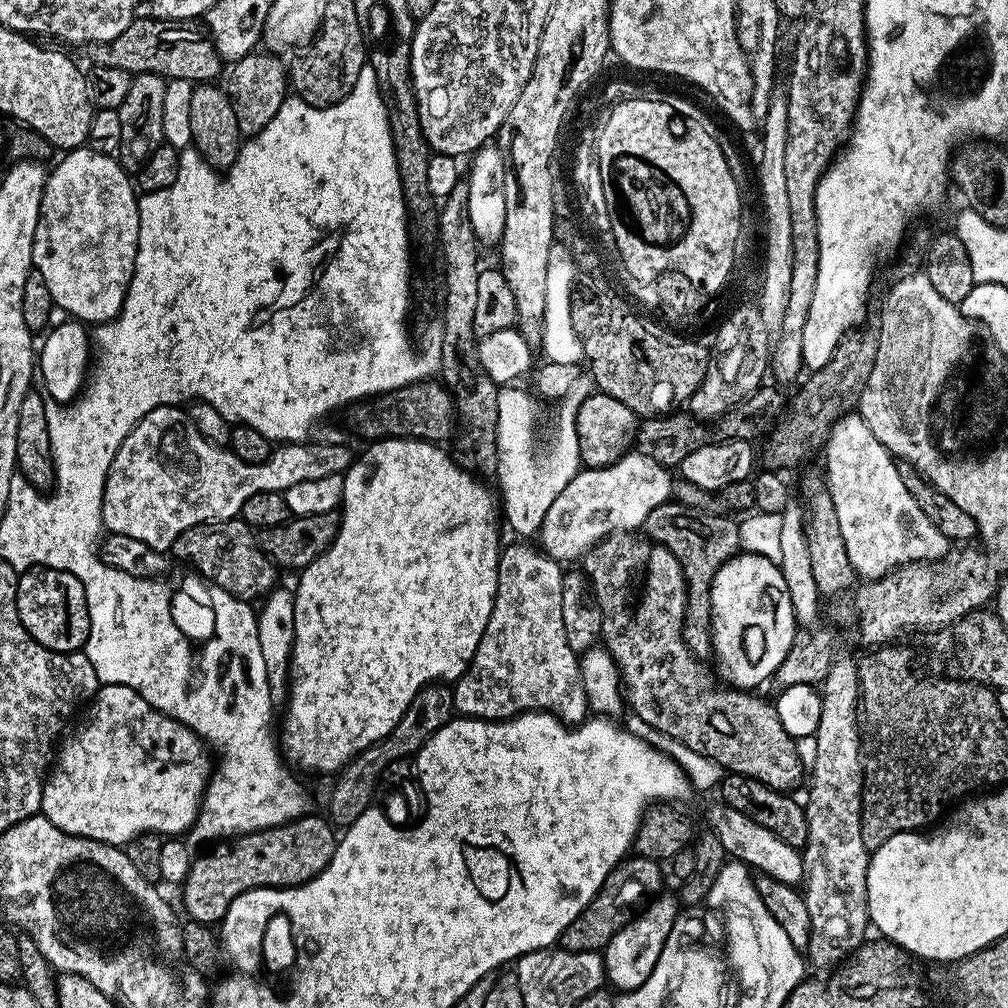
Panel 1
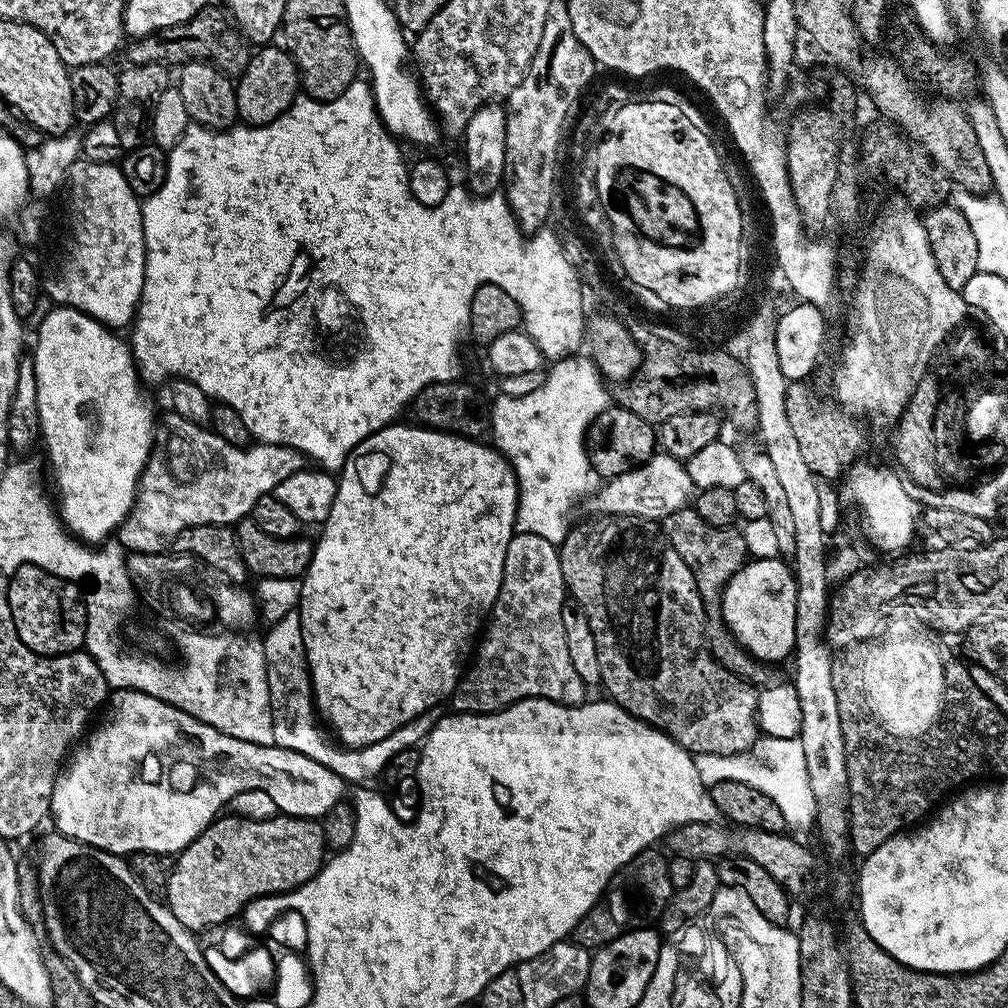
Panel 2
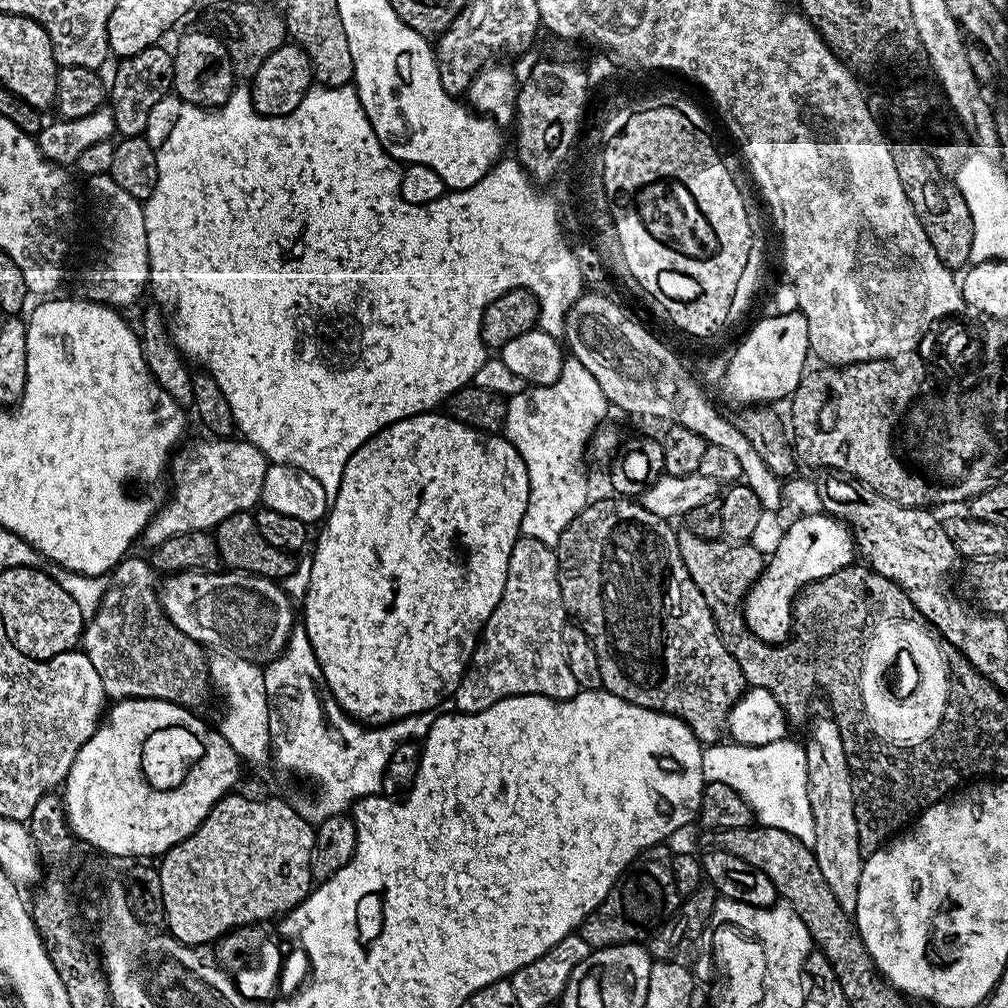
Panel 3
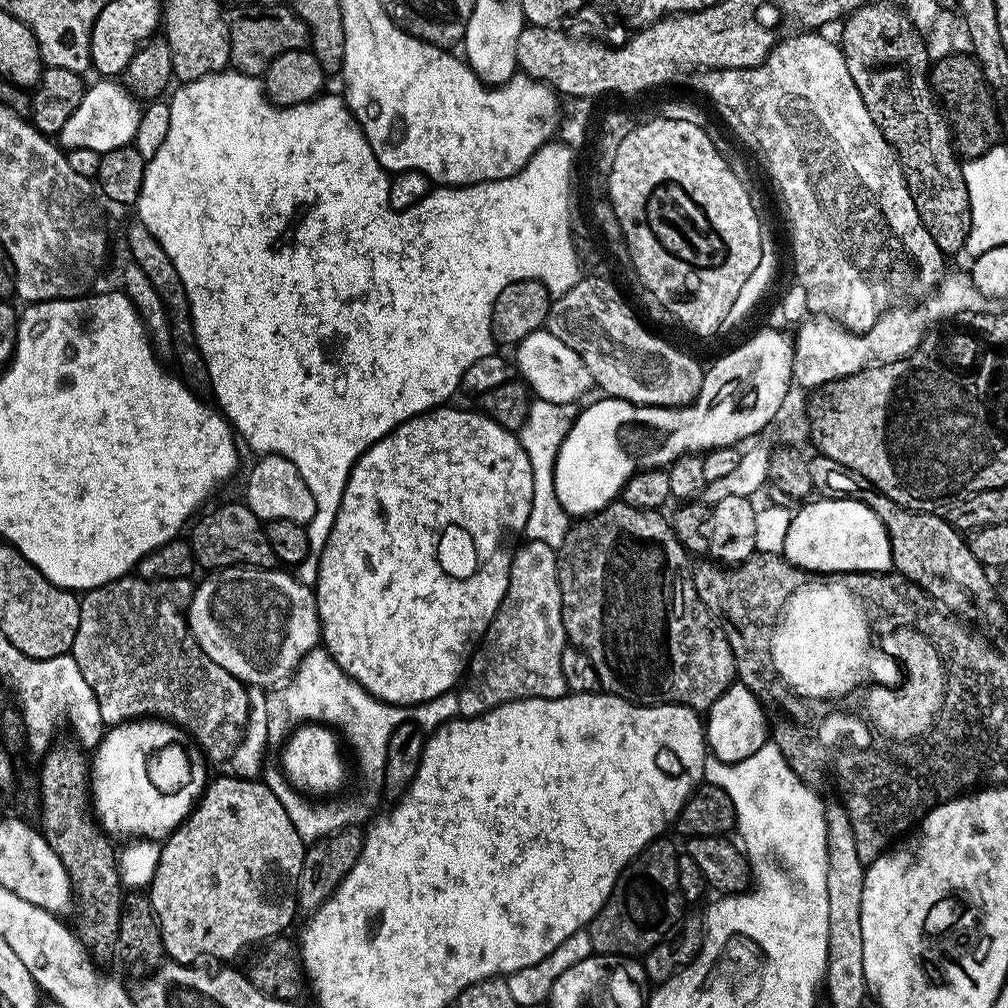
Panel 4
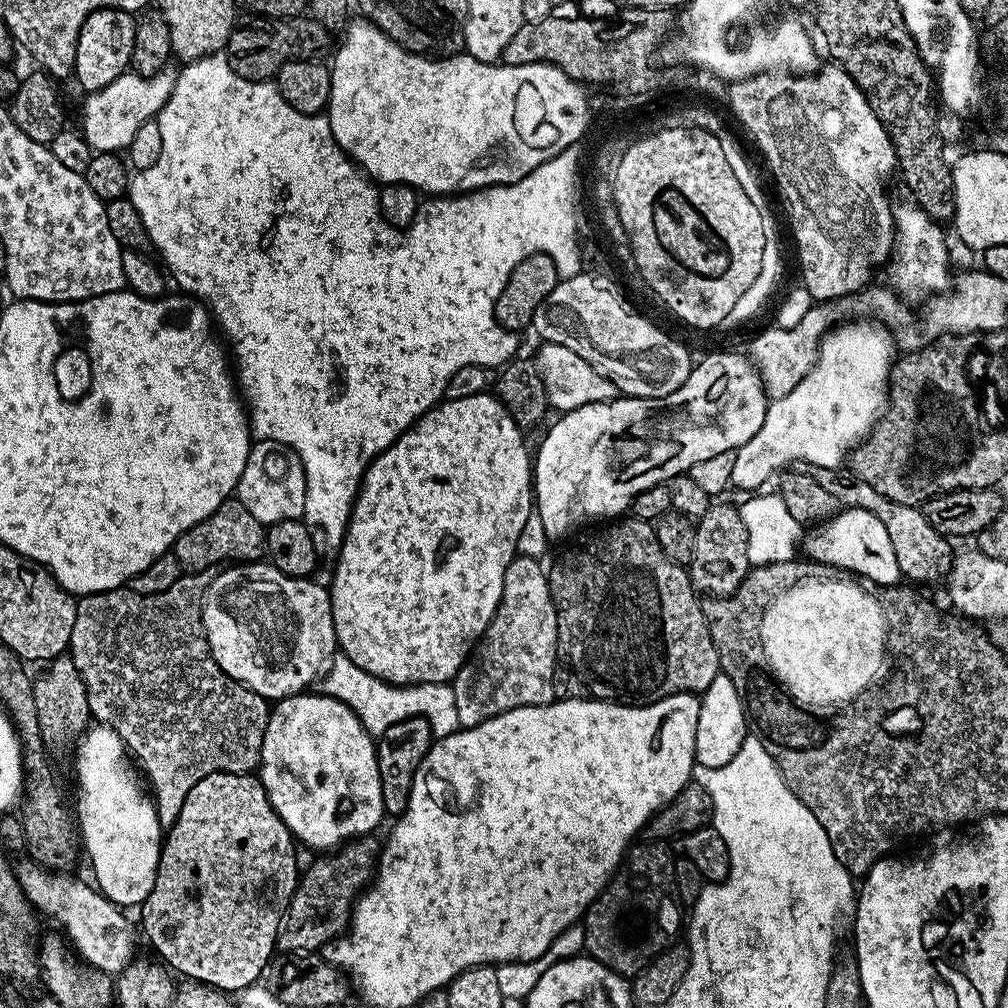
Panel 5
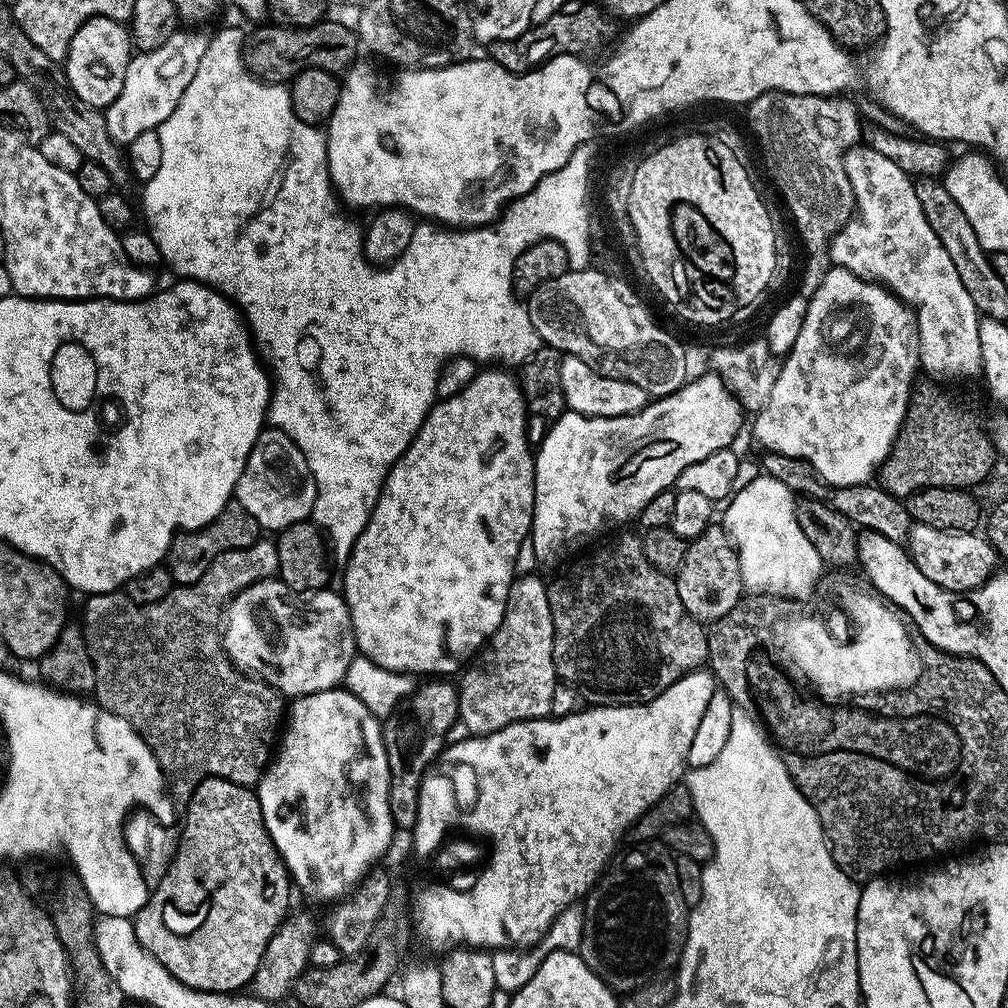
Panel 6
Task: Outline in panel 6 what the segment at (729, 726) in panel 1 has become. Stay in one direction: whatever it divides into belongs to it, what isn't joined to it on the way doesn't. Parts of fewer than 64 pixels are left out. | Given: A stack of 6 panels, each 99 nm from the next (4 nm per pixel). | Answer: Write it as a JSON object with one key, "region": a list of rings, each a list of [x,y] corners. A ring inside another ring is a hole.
{"region":[[[620,536],[613,544],[604,544],[597,552],[589,556],[581,555],[575,562],[569,563],[564,573],[548,584],[548,597],[550,598],[550,614],[554,622],[554,666],[556,675],[563,683],[573,684],[579,690],[585,701],[592,706],[605,704],[648,704],[658,694],[662,694],[674,682],[678,682],[688,672],[703,669],[708,661],[708,634],[703,623],[696,620],[687,612],[681,598],[678,596],[678,586],[675,579],[667,572],[660,572],[646,558],[640,545],[641,537]]]}

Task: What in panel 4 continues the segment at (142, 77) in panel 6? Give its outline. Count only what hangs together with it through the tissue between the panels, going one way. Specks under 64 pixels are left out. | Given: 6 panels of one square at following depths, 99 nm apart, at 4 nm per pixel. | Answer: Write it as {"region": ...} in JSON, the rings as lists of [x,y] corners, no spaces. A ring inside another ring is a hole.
{"region":[[[100,78],[97,81],[97,84],[87,85],[82,102],[78,102],[78,110],[66,118],[66,126],[62,126],[58,134],[61,149],[85,148],[103,154],[127,148],[135,141],[142,111],[136,97],[115,79]]]}

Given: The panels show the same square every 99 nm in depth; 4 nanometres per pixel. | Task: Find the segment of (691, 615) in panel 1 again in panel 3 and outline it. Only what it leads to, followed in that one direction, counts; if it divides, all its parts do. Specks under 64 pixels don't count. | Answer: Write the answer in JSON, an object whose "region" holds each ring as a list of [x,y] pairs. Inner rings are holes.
{"region":[[[687,530],[677,531],[676,541],[678,554],[682,554],[682,562],[690,578],[694,578],[694,586],[702,590],[702,598],[706,598],[706,606],[710,606],[720,636],[740,636],[740,621],[744,619],[742,601],[752,583],[764,573],[765,553],[750,542],[729,542],[724,538],[707,540]]]}

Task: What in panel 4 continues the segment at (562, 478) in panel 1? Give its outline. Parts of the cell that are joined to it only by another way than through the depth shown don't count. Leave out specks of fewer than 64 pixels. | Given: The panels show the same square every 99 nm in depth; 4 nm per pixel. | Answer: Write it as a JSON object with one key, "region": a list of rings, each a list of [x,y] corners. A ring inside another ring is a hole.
{"region":[[[535,399],[528,411],[526,422],[518,433],[520,444],[531,460],[531,473],[534,477],[534,497],[531,498],[530,515],[523,533],[528,540],[545,542],[555,552],[559,551],[565,540],[565,534],[568,533],[570,526],[570,517],[562,510],[557,495],[554,494],[553,468],[556,465],[561,442],[565,440],[577,412],[576,404],[550,403]]]}

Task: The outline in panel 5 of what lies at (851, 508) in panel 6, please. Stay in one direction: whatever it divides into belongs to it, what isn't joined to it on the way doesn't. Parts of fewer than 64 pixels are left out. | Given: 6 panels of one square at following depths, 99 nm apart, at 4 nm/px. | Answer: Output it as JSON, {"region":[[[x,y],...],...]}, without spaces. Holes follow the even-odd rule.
{"region":[[[797,462],[794,468],[795,471],[814,478],[814,482],[819,482],[829,494],[834,494],[834,498],[838,498],[838,502],[844,508],[866,510],[874,514],[874,518],[878,518],[882,526],[886,526],[886,534],[890,534],[890,542],[894,546],[894,558],[898,558],[901,577],[908,579],[909,576],[912,580],[936,580],[939,576],[941,579],[942,572],[951,568],[954,555],[954,548],[950,546],[951,541],[938,530],[934,530],[934,526],[927,521],[919,507],[911,508],[878,494],[874,486],[862,482],[848,470],[823,468],[810,462]]]}

